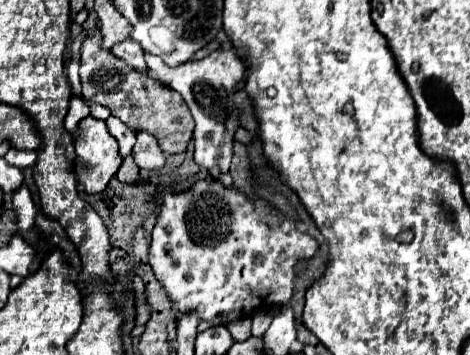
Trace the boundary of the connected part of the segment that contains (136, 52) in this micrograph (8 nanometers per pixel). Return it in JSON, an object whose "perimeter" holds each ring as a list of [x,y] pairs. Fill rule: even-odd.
{"perimeter":[[[132,40],[118,42],[116,46],[112,46],[112,54],[116,54],[120,60],[128,62],[130,66],[136,66],[136,70],[148,72],[146,62],[144,62],[144,50],[136,42],[132,42]]]}

